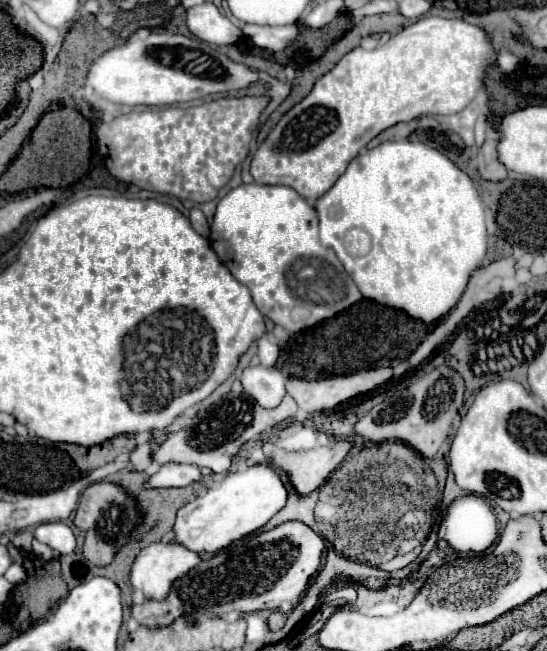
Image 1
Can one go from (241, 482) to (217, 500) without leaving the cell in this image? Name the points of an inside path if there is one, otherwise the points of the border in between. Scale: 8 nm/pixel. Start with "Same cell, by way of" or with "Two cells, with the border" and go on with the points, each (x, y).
Same cell, by way of (229, 491)

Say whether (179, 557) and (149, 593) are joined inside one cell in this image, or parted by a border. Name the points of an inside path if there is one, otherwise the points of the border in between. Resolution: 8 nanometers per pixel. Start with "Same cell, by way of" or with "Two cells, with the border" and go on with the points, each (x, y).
Same cell, by way of (167, 574)

